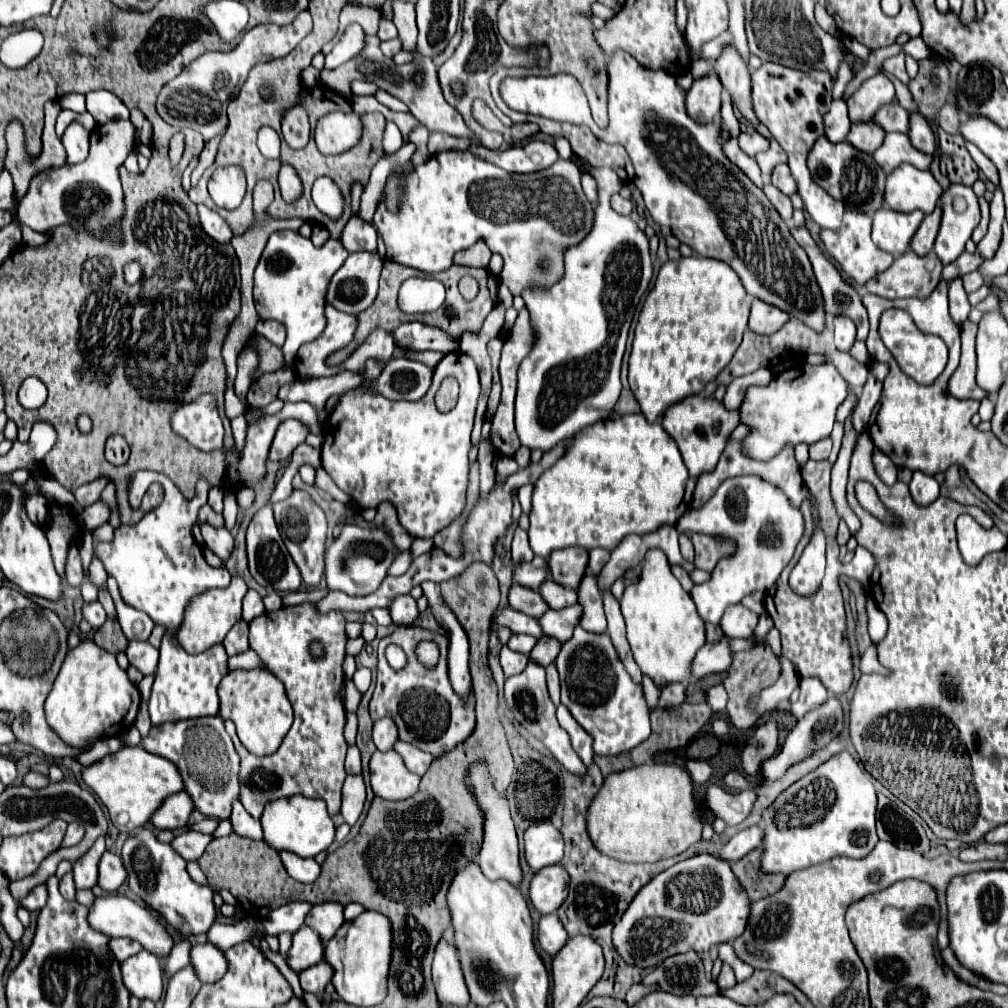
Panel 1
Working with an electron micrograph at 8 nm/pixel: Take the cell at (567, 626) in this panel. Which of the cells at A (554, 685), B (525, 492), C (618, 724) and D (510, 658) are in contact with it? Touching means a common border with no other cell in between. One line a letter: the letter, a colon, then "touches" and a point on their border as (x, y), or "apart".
A: apart
B: apart
C: touches (570, 635)
D: apart

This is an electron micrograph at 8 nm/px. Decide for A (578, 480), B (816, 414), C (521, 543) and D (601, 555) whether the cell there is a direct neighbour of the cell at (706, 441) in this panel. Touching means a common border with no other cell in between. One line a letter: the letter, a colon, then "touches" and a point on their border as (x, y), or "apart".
A: touches (678, 450)
B: touches (740, 415)
C: apart
D: apart

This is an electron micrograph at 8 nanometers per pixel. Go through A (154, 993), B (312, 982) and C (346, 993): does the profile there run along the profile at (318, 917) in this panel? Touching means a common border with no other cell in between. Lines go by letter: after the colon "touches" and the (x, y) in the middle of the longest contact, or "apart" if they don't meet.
A: apart
B: apart
C: touches (336, 931)

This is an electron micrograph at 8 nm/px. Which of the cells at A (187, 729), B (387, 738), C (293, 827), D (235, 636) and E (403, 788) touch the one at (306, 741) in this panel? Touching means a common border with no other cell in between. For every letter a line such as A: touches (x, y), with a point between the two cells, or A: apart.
A: touches (237, 753)
B: apart
C: touches (301, 795)
D: touches (248, 635)
E: apart

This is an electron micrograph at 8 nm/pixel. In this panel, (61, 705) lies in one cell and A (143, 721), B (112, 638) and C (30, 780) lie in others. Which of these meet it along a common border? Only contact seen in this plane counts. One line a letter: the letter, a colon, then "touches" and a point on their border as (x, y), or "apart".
A: touches (137, 712)
B: touches (102, 647)
C: apart

